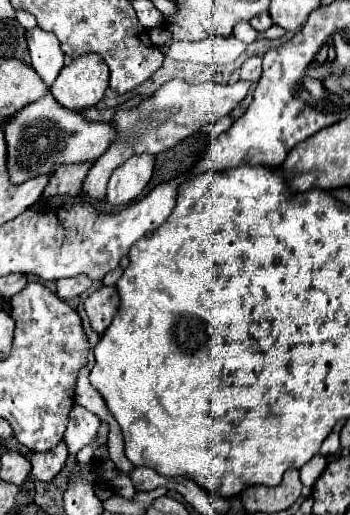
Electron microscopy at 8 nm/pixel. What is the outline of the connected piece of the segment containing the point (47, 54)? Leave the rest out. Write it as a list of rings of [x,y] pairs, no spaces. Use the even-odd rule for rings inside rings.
[[[33,27],[27,31],[27,45],[33,69],[43,79],[43,83],[51,87],[63,69],[63,51],[59,39],[41,27]]]

